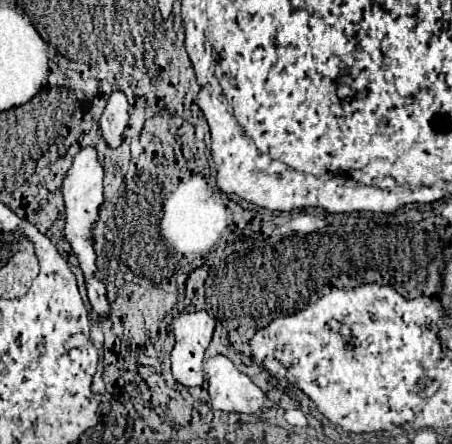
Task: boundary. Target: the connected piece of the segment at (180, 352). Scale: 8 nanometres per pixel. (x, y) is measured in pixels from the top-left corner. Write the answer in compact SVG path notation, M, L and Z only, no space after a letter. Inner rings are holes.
M183 312L175 324L175 348L171 352L171 372L183 386L201 386L205 380L203 356L211 342L215 320L205 312Z

